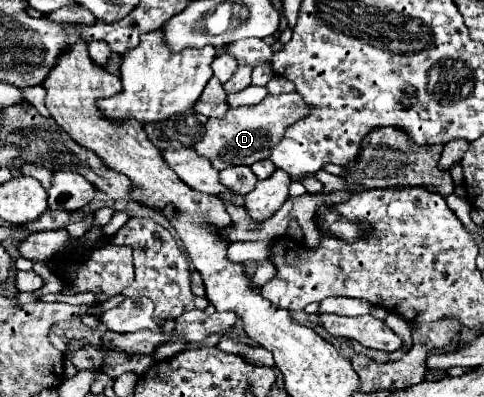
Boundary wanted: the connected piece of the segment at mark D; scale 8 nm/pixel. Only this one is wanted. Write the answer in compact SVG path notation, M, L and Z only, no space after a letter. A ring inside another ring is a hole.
M297 90L287 92L287 94L279 94L279 96L267 94L255 106L231 108L223 118L211 118L207 122L207 130L205 130L203 140L197 142L197 146L193 146L193 148L197 154L209 158L217 170L225 170L231 164L233 166L237 166L237 164L251 166L259 160L269 158L271 148L277 142L281 142L287 126L305 118L309 112L311 112L311 106L301 98L301 94Z

